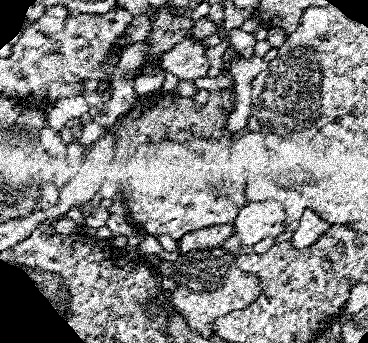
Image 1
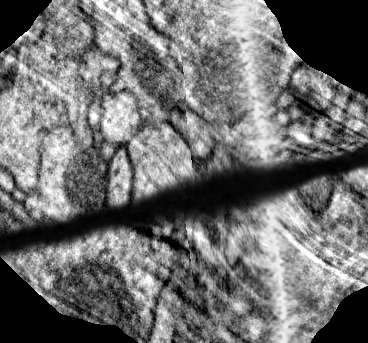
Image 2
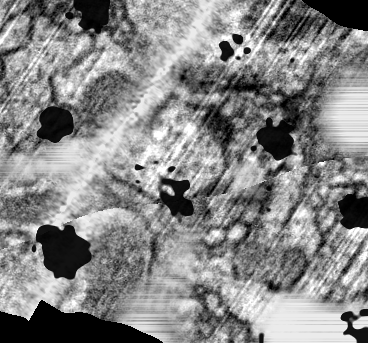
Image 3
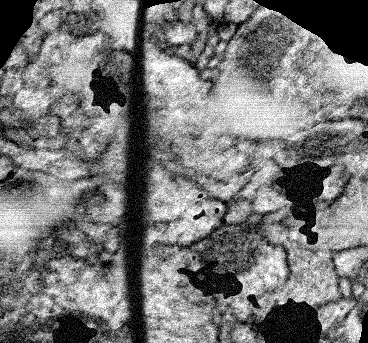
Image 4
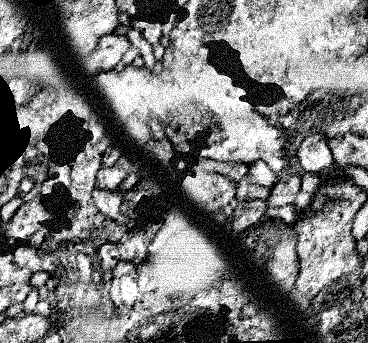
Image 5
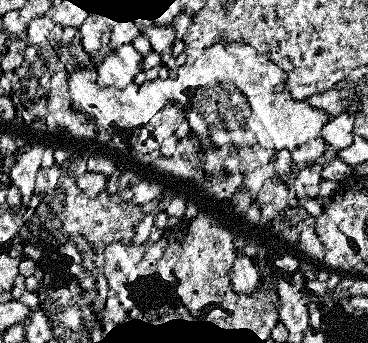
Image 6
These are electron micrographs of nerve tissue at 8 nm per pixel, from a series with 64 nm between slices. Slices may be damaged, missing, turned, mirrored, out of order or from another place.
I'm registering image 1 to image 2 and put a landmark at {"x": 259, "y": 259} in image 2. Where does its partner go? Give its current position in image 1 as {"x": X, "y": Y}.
{"x": 44, "y": 128}

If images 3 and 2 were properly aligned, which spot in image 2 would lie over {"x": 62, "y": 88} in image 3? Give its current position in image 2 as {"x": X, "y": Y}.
{"x": 53, "y": 137}

